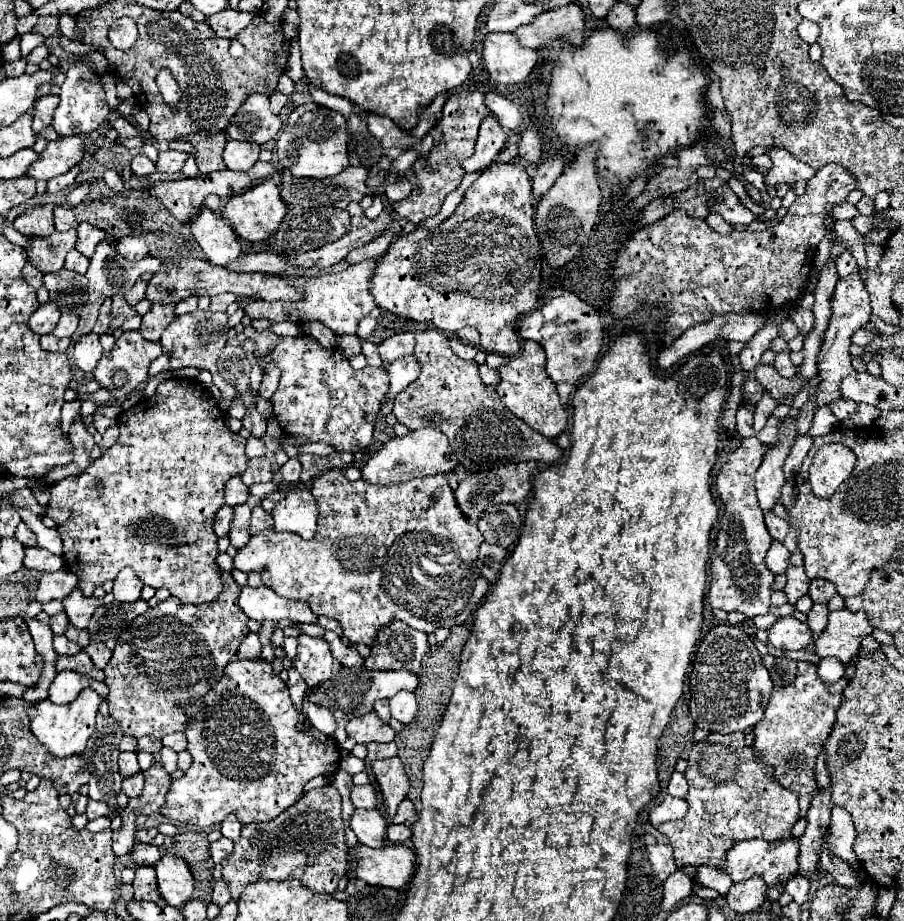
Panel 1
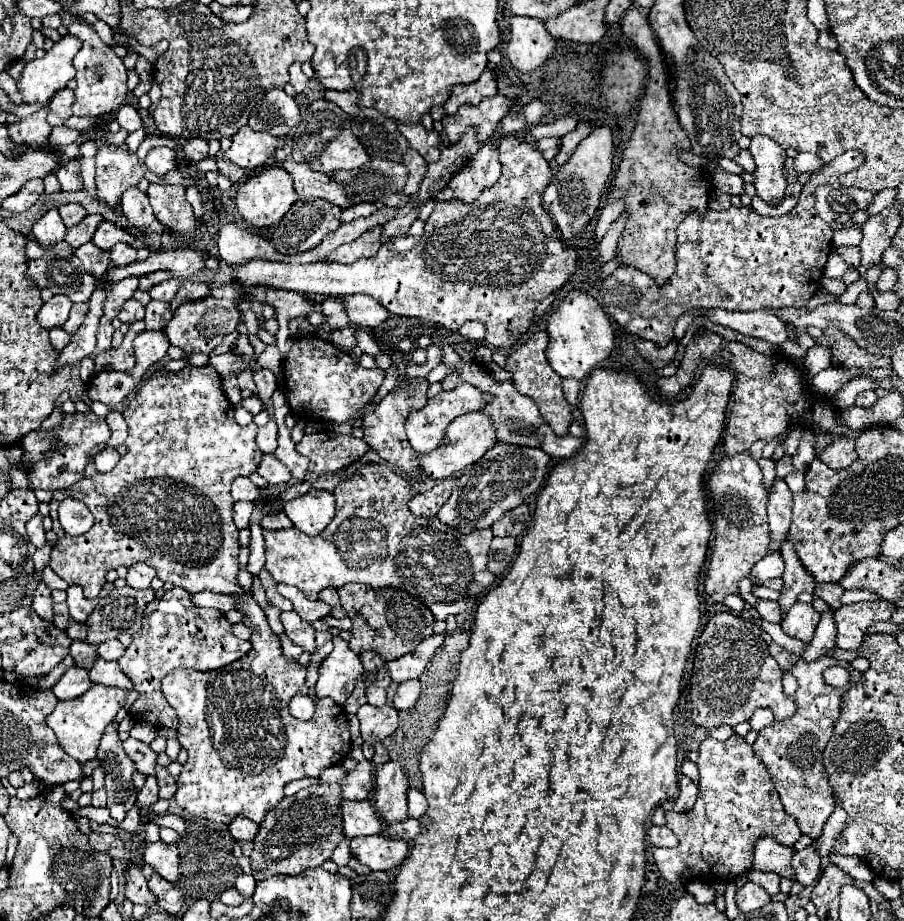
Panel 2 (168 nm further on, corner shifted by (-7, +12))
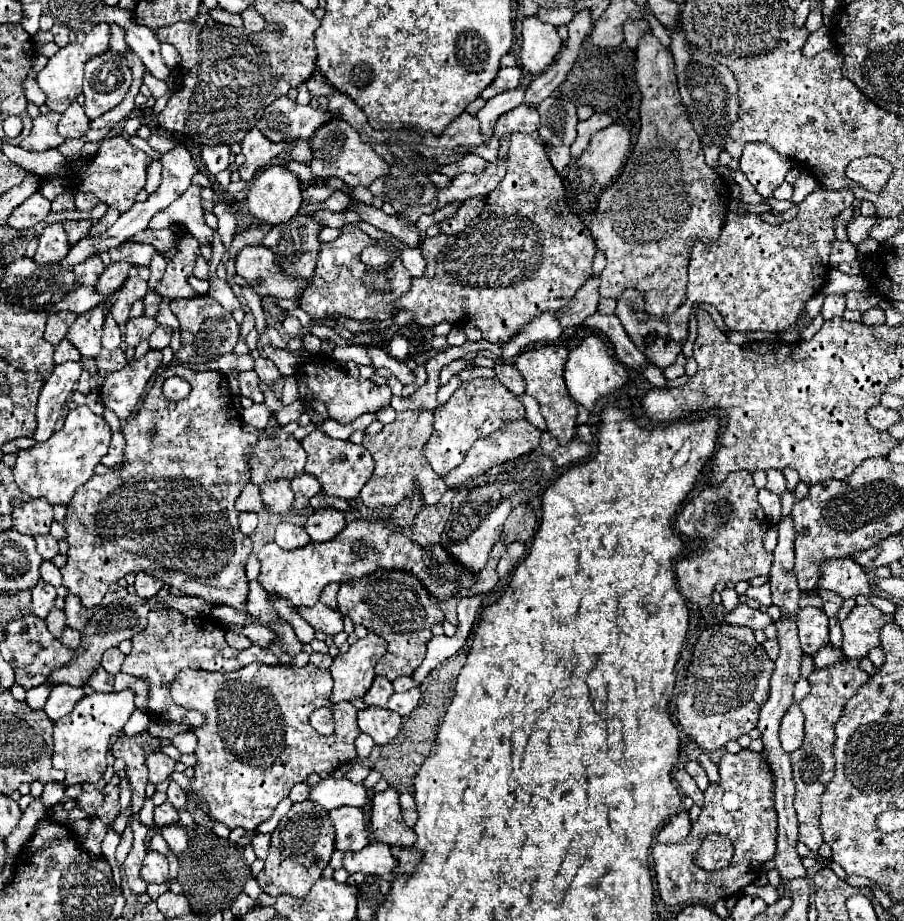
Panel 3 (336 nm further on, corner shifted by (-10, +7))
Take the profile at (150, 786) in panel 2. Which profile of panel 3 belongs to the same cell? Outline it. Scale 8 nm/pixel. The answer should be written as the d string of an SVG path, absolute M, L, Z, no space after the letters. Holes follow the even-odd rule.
M162 803L162 805L156 807L156 811L154 811L156 827L168 827L168 825L174 825L178 821L180 821L178 811L170 803Z

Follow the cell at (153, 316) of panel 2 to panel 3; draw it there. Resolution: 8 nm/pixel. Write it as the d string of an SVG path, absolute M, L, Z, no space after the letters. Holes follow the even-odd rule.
M158 325L156 331L150 335L148 343L150 343L150 349L158 349L162 351L164 347L170 345L170 337L172 337L172 329L166 327L166 325Z

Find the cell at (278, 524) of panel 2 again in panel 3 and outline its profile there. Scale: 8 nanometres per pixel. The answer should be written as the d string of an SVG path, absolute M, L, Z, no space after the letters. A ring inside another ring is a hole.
M280 523L278 527L276 527L276 537L274 537L274 541L276 541L276 545L280 545L282 549L302 549L304 545L308 545L310 543L310 537L308 537L308 533L302 529L302 527L298 527L298 525L292 525L292 523Z

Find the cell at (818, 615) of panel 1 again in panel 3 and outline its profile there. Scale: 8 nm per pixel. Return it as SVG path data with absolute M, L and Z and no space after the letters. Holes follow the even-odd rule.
M826 645L826 649L818 651L812 659L814 659L816 667L822 669L822 667L834 665L834 663L838 663L838 661L844 661L844 653L842 653L842 649L834 649L832 645Z

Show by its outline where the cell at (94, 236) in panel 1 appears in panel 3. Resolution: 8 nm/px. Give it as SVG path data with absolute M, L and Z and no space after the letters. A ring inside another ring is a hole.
M122 243L118 249L110 249L112 261L128 261L136 267L140 265L150 265L152 255L162 253L154 245L144 245L144 243Z

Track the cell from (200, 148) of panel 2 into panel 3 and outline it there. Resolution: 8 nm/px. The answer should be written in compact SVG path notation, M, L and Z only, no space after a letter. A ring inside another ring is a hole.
M224 143L222 145L208 145L202 149L202 161L206 163L208 171L214 175L228 169L230 155L232 155L232 149L230 149L230 145L224 145Z

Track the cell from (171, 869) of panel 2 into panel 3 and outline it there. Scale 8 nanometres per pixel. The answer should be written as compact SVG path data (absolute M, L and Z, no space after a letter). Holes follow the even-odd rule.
M150 851L146 855L146 861L140 869L140 877L146 883L162 883L168 879L168 859L156 851Z

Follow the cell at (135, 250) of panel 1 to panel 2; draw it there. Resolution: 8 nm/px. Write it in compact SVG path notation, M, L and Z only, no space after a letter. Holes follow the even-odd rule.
M119 242L119 244L115 244L115 248L111 248L109 258L111 258L111 262L113 262L115 266L125 266L125 264L135 262L137 250L135 250L133 246L129 246L129 244Z

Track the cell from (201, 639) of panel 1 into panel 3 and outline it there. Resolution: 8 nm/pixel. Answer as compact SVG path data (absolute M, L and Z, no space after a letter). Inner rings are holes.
M150 611L148 625L144 631L136 633L132 637L132 651L126 655L122 663L122 673L140 677L150 681L150 713L158 721L172 721L172 707L174 721L184 723L190 727L200 727L206 723L206 717L196 711L182 711L172 703L170 697L170 685L180 669L192 667L192 669L206 669L206 671L238 671L250 663L264 663L264 665L280 665L280 659L274 657L274 653L262 651L258 645L252 645L248 651L236 651L230 649L224 641L224 627L210 619L188 619L178 611Z

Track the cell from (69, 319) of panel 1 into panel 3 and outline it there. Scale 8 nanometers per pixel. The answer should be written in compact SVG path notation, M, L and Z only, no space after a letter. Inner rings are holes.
M94 307L82 315L70 325L66 339L84 355L94 359L102 351L102 323L104 323L106 311L102 307Z

